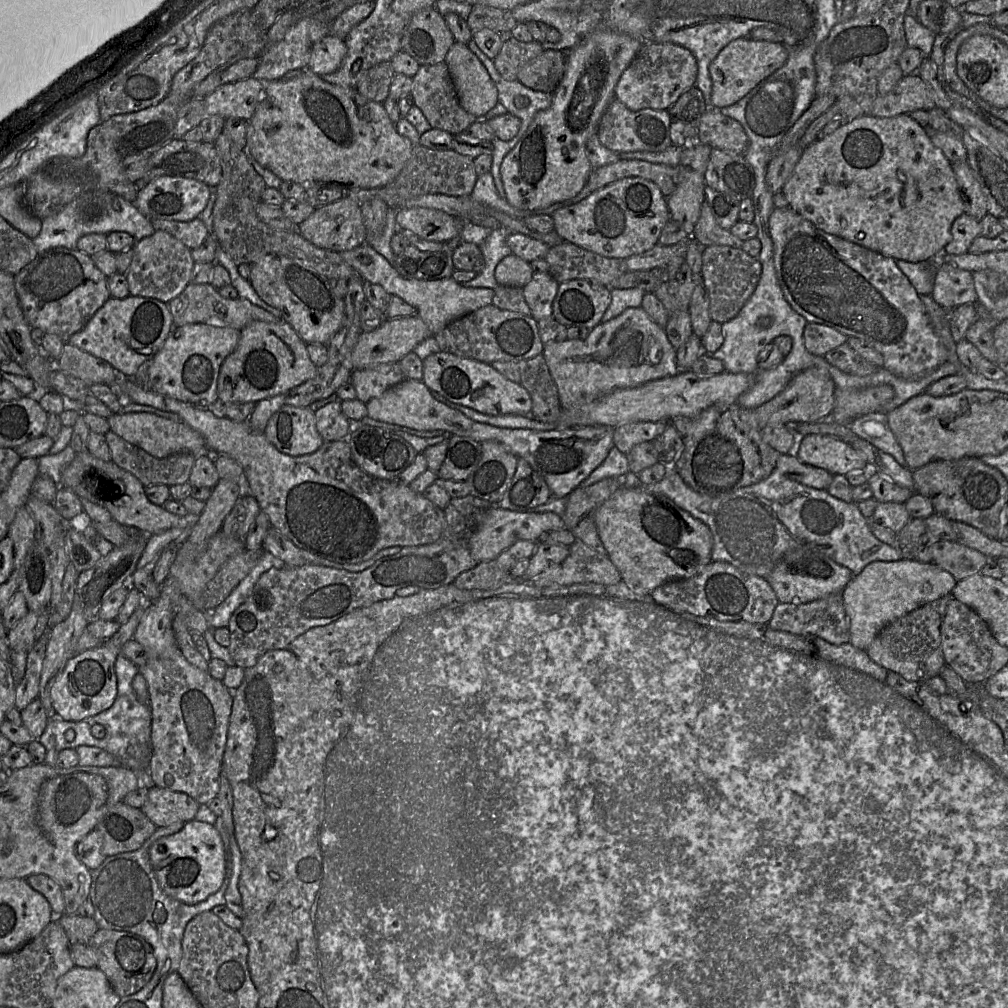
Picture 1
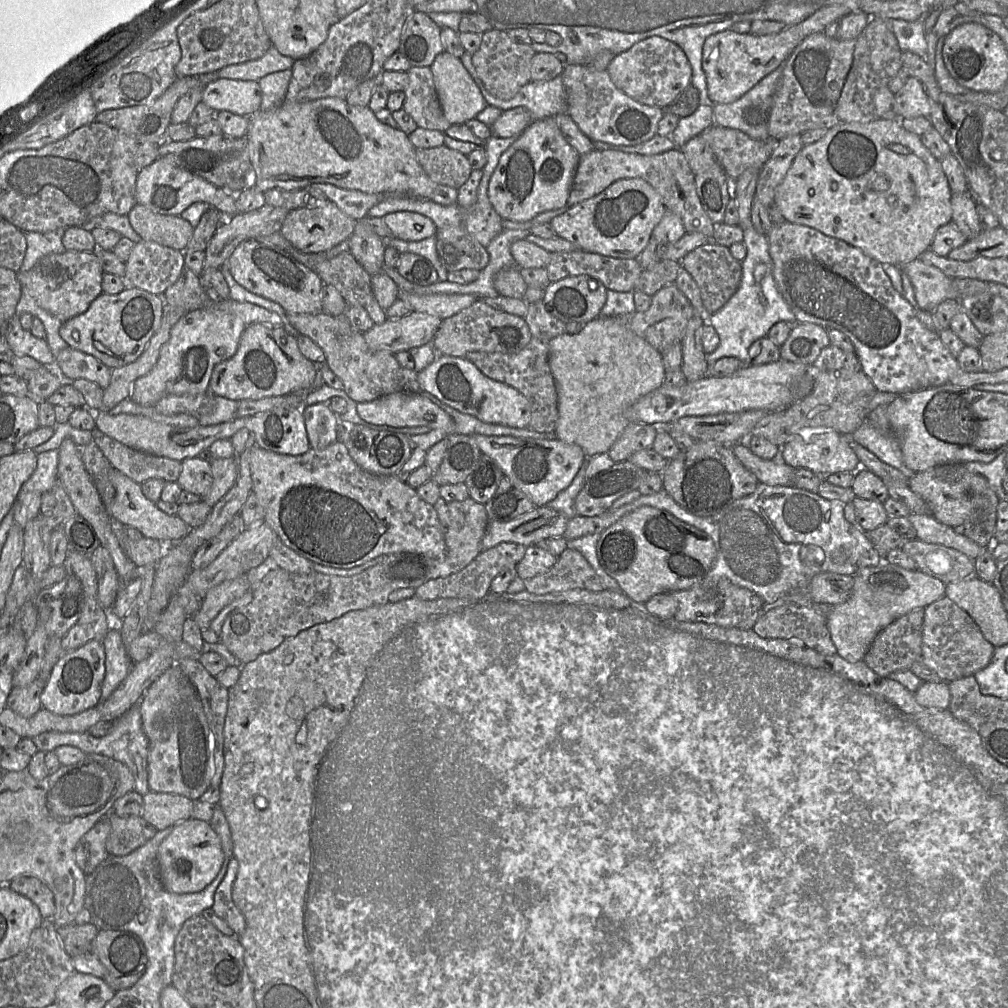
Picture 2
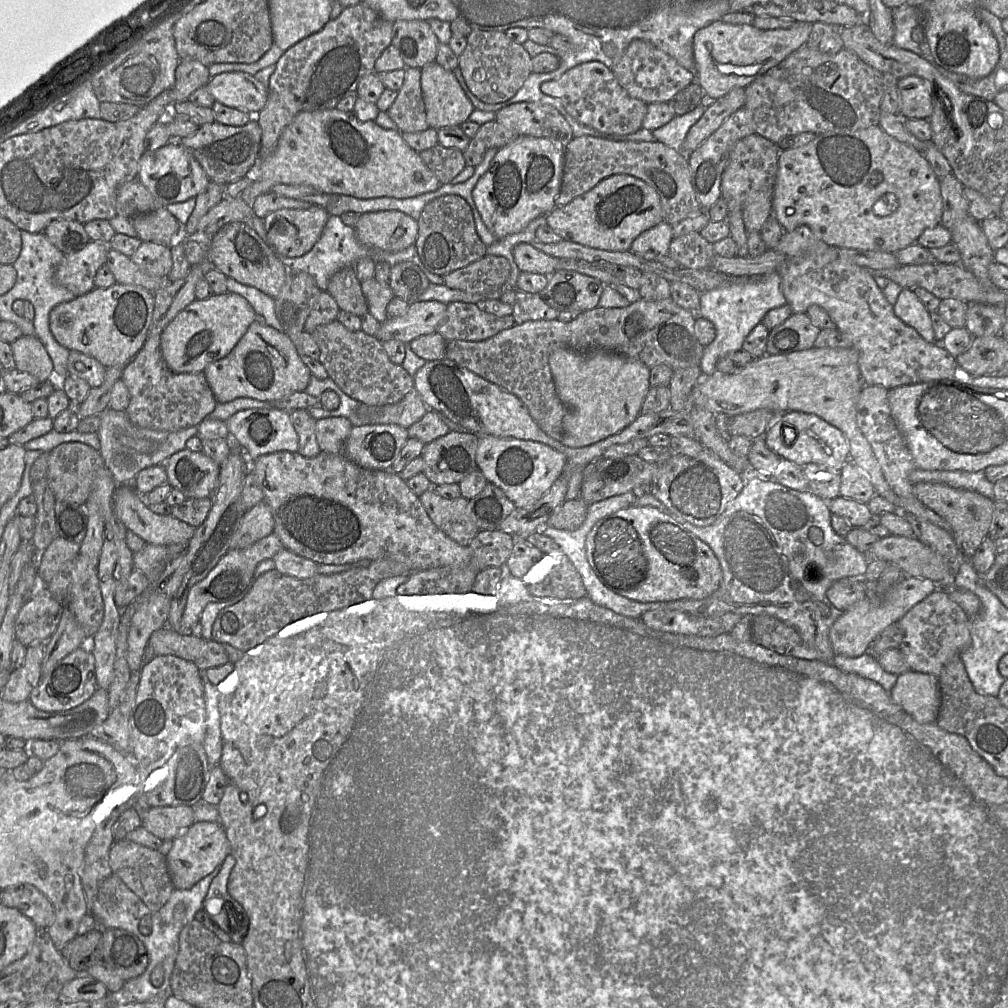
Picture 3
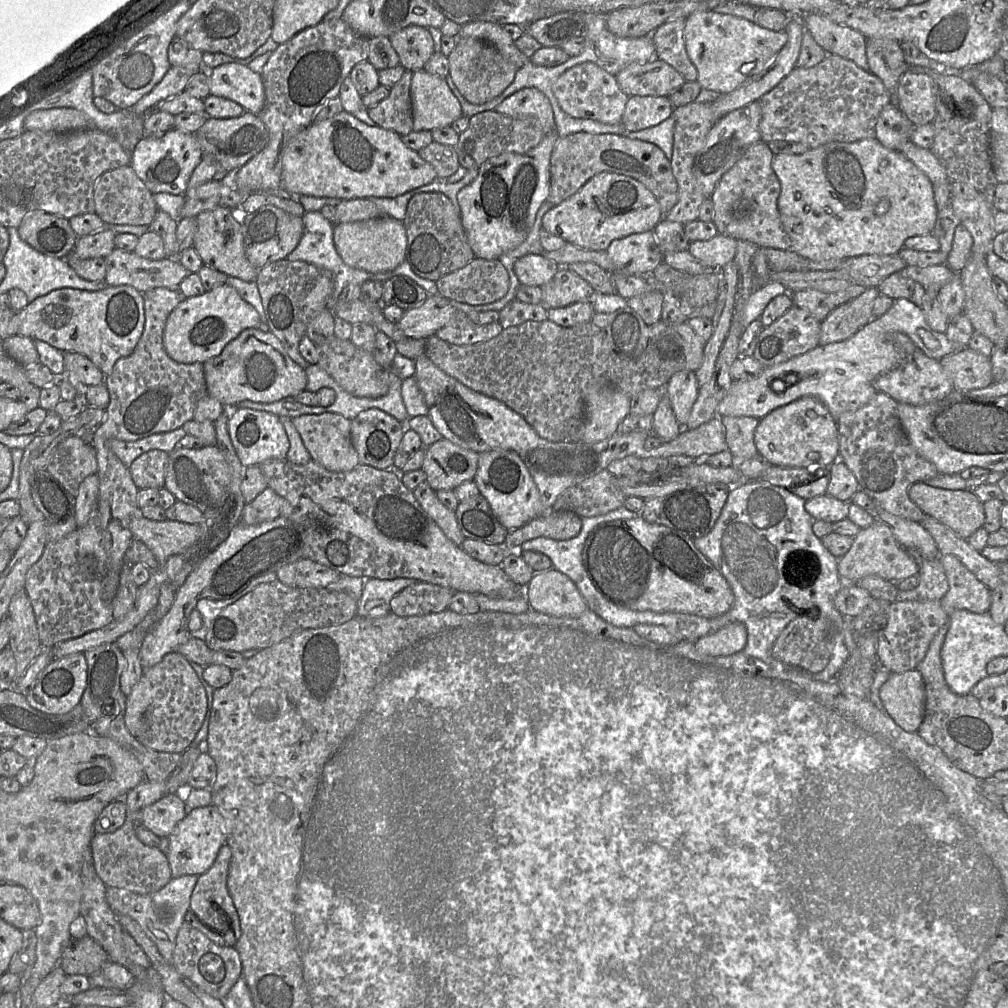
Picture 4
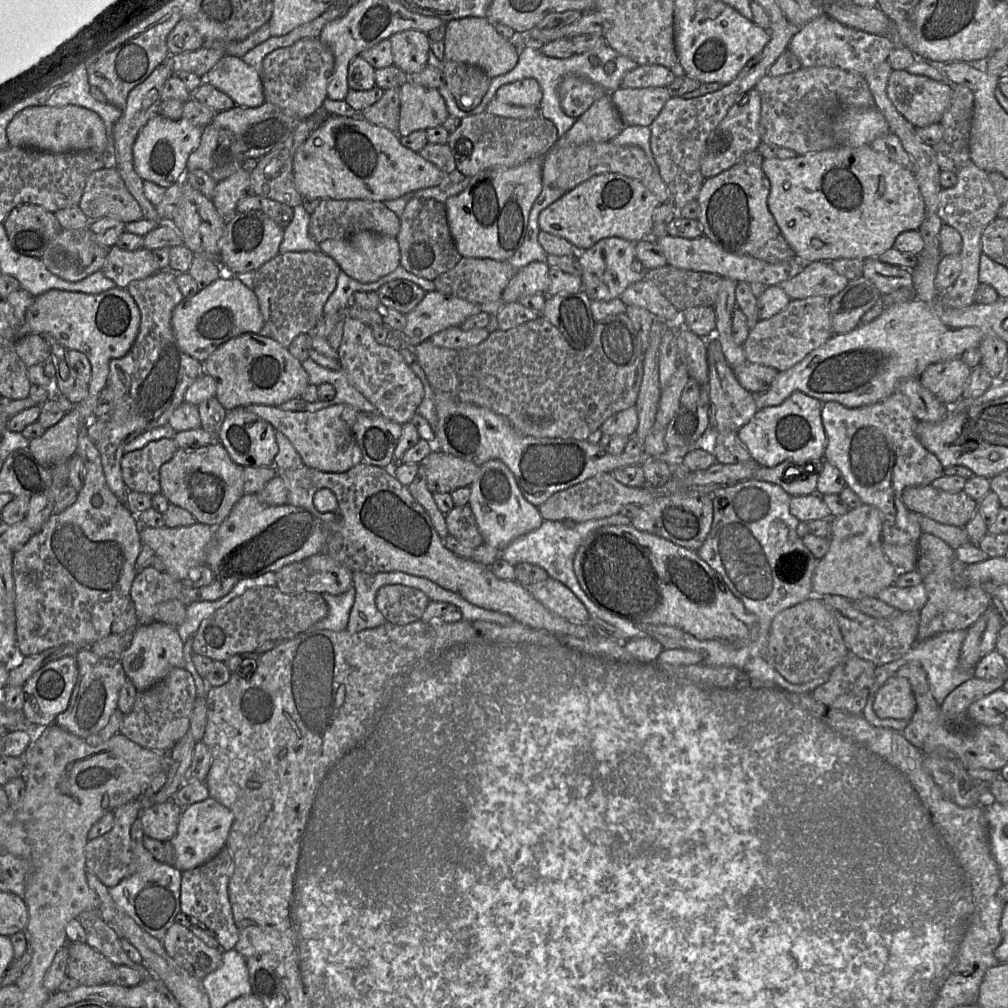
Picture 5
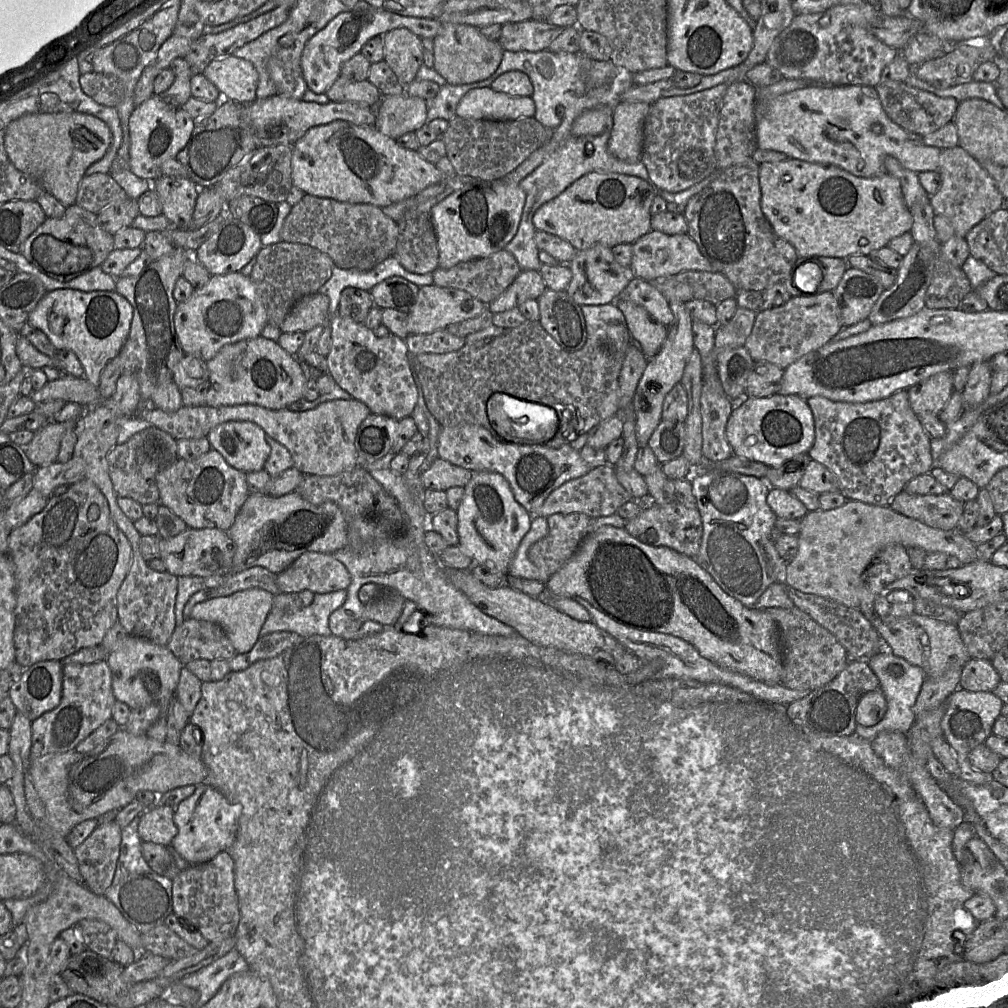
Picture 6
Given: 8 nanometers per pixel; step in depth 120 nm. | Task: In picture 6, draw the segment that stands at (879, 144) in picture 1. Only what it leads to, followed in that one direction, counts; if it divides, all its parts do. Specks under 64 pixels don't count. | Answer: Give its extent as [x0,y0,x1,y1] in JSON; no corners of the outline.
[759,158,913,260]

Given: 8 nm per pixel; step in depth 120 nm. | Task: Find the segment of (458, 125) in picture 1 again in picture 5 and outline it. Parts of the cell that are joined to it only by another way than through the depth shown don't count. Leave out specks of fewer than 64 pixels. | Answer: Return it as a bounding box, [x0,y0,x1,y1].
[360,88,400,133]

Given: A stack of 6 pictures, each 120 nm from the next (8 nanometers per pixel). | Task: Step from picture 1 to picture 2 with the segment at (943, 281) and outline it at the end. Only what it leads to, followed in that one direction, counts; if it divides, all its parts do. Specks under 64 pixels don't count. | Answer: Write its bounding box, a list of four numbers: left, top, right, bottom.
[900,259,959,311]

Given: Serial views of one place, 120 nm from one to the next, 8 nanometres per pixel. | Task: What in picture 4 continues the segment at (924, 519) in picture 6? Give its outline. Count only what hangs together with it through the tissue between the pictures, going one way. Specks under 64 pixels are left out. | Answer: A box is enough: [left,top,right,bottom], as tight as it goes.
[908,482,984,541]

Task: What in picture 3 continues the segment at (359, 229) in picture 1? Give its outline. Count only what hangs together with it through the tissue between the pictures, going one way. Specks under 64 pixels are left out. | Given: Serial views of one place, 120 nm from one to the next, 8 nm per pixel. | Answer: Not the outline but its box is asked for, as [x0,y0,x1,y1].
[266,208,330,257]

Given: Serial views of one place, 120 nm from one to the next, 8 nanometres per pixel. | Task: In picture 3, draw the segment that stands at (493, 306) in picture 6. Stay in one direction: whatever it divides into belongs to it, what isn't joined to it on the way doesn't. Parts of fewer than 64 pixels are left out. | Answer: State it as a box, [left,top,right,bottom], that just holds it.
[513,243,559,276]

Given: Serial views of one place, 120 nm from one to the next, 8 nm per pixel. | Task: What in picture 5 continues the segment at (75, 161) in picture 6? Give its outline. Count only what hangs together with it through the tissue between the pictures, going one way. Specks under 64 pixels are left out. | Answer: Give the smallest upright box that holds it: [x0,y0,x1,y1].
[7,105,107,154]

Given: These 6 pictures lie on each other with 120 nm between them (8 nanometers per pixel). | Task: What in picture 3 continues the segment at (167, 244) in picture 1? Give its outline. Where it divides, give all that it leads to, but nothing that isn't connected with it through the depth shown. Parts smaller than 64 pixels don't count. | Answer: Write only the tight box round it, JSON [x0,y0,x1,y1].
[130,242,173,277]

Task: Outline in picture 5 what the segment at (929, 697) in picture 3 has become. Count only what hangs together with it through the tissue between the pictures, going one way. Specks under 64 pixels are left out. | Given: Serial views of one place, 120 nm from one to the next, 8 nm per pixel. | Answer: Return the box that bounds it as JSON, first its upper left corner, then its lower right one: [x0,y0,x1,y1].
[873,674,916,720]

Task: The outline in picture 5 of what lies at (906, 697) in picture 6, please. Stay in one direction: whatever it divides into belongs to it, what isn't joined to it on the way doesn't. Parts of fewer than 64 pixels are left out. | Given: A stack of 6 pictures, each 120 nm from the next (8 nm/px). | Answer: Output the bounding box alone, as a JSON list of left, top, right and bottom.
[862,630,973,732]

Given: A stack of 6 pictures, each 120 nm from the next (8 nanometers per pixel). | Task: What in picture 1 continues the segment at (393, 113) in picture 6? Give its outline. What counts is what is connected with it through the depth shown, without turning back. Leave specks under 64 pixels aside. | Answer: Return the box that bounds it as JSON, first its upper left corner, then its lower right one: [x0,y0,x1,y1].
[444,42,498,117]

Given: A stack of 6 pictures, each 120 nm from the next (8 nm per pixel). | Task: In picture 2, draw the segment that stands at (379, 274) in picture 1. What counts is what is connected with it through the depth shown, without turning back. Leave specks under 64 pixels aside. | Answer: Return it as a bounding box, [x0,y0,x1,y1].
[398,288,479,320]

